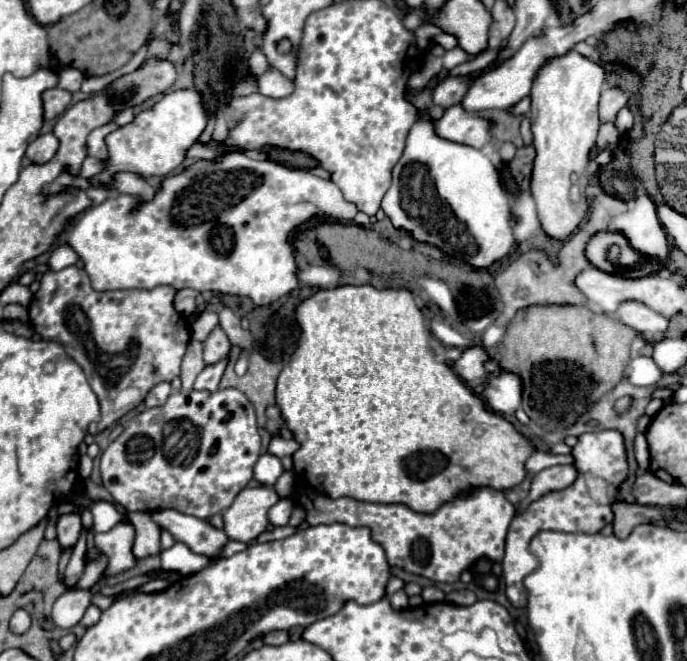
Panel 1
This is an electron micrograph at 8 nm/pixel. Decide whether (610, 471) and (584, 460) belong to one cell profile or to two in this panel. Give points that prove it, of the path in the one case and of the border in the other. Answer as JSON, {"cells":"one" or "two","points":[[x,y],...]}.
{"cells":"one","points":[[597,463]]}

